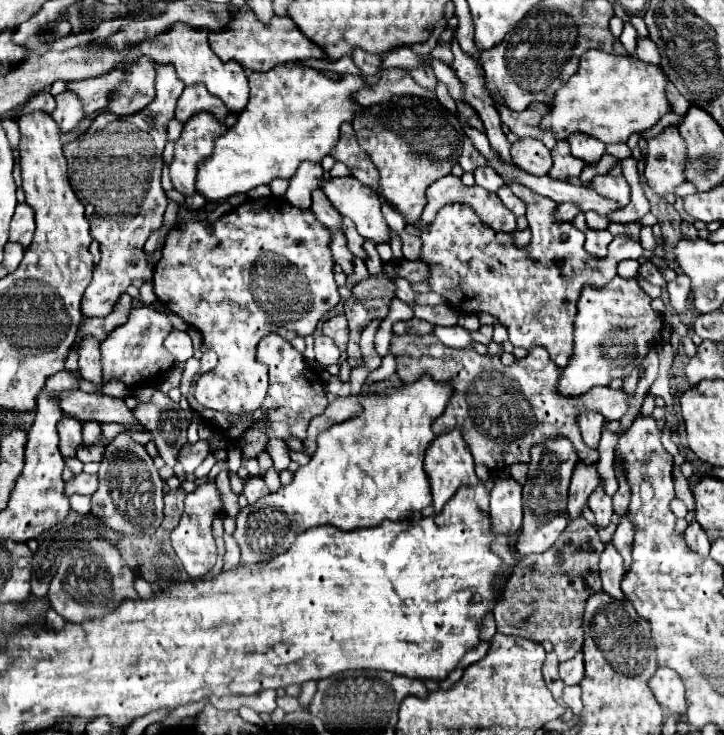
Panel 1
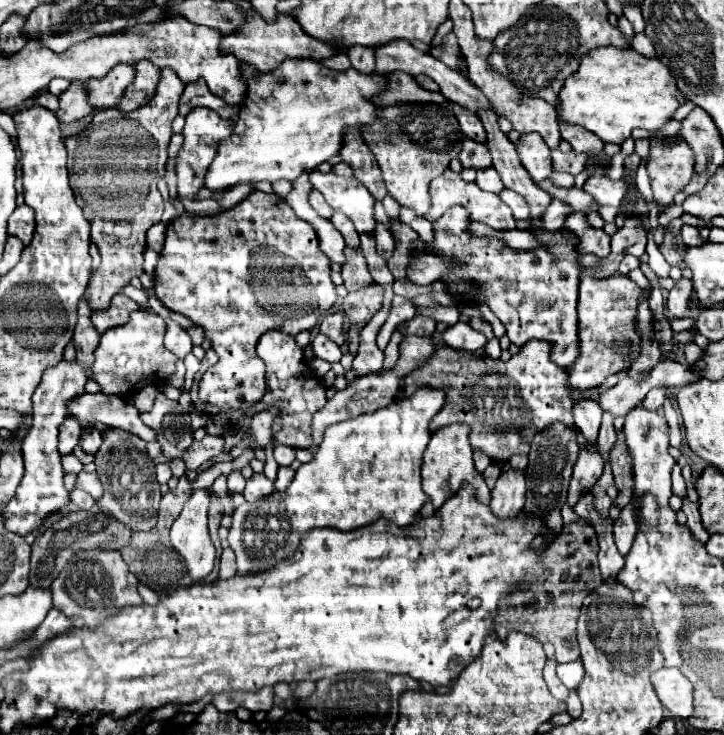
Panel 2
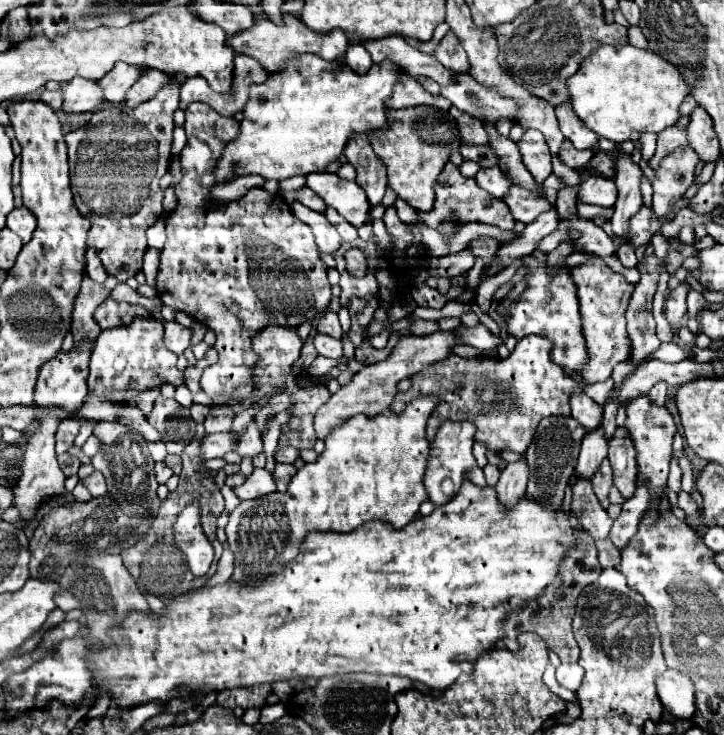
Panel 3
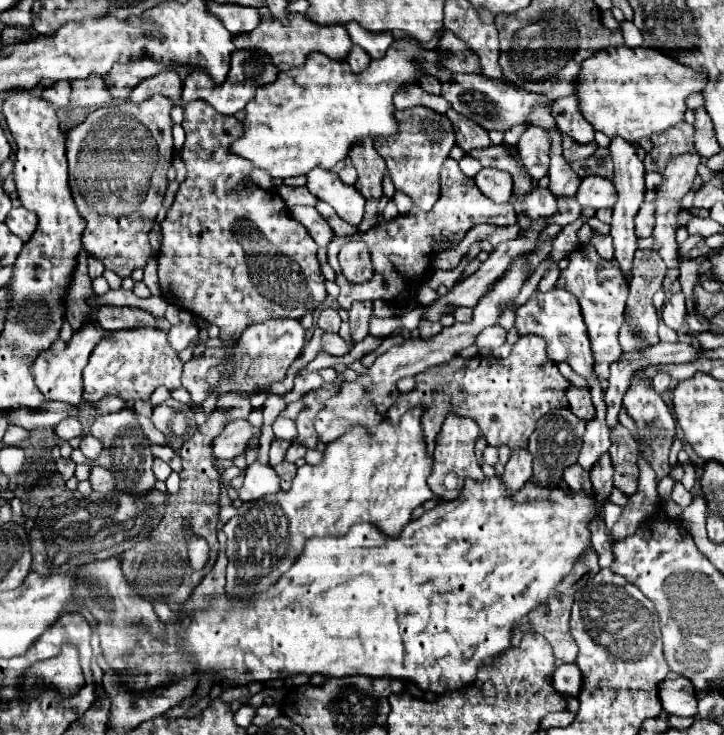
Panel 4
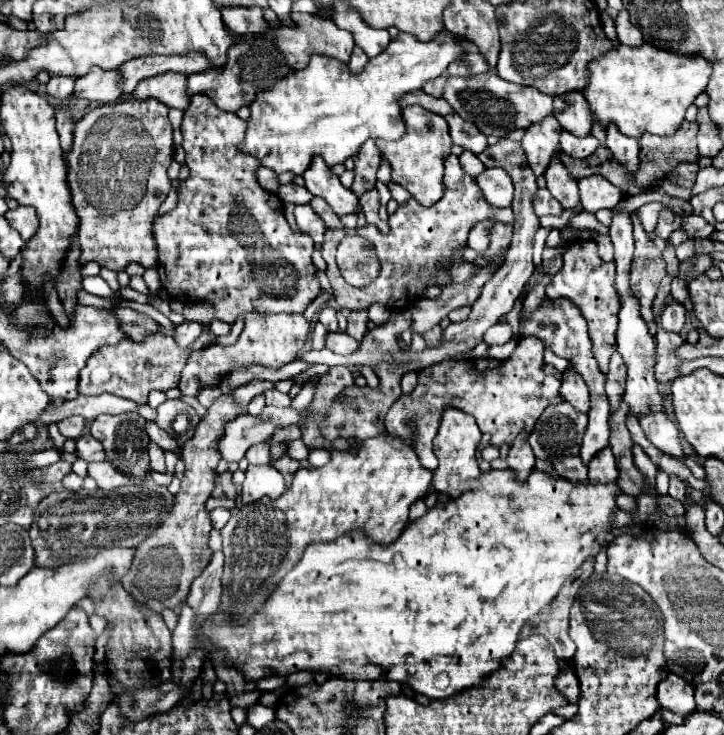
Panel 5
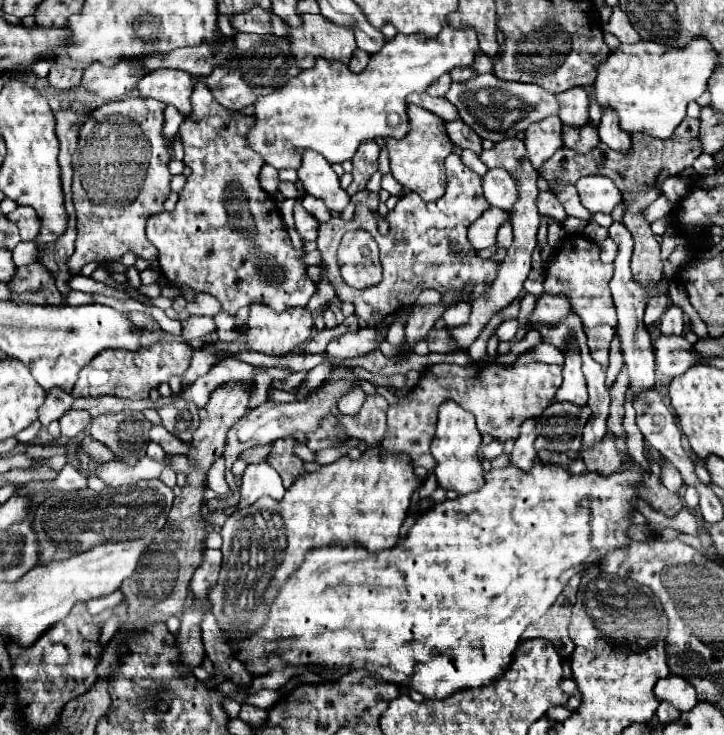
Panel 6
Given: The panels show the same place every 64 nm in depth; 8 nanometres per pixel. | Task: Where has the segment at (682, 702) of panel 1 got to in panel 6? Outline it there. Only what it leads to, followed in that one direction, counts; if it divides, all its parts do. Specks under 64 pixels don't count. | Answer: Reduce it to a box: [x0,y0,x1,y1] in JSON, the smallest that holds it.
[654,674,698,712]

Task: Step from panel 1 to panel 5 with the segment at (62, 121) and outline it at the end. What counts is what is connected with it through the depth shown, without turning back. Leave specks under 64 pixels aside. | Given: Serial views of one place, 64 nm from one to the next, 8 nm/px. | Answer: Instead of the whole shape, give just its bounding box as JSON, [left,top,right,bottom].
[74,68,122,104]

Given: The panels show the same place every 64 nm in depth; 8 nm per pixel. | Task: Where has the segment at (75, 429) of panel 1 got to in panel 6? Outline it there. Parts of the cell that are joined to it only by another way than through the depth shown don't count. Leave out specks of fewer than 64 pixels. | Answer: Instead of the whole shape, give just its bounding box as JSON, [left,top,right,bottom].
[60,410,92,440]

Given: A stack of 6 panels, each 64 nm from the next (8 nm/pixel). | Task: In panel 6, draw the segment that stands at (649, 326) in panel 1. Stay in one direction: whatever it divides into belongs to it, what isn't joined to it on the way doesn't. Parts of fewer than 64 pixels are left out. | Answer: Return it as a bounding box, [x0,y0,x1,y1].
[544,236,616,368]

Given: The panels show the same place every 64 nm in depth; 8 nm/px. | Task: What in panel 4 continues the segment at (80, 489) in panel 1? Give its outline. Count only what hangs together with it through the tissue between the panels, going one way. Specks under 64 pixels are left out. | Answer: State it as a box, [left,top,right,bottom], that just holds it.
[90,466,116,494]

